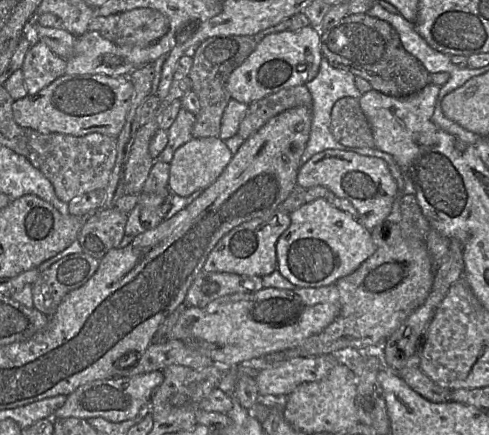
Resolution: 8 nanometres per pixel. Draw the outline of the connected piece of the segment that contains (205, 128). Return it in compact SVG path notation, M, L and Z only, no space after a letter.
M290 18L284 19L277 25L264 29L254 35L210 37L191 51L193 64L188 77L192 82L191 89L196 93L200 102L200 110L195 115L196 121L191 131L193 138L219 137L222 115L228 102L231 100L226 90L228 77L233 70L248 58L266 35L286 31L289 28Z

